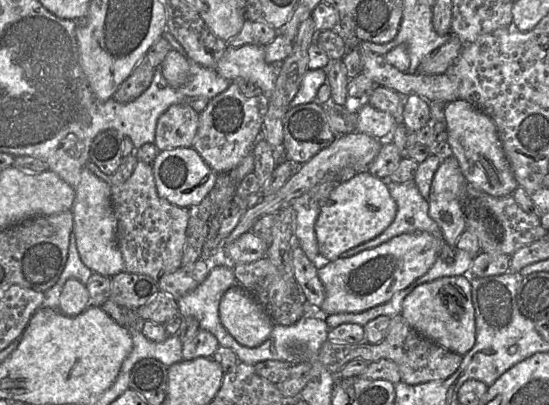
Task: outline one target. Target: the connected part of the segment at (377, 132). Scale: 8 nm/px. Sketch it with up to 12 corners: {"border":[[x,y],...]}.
{"border":[[361,102],[356,131],[382,142],[398,121],[391,114]]}

